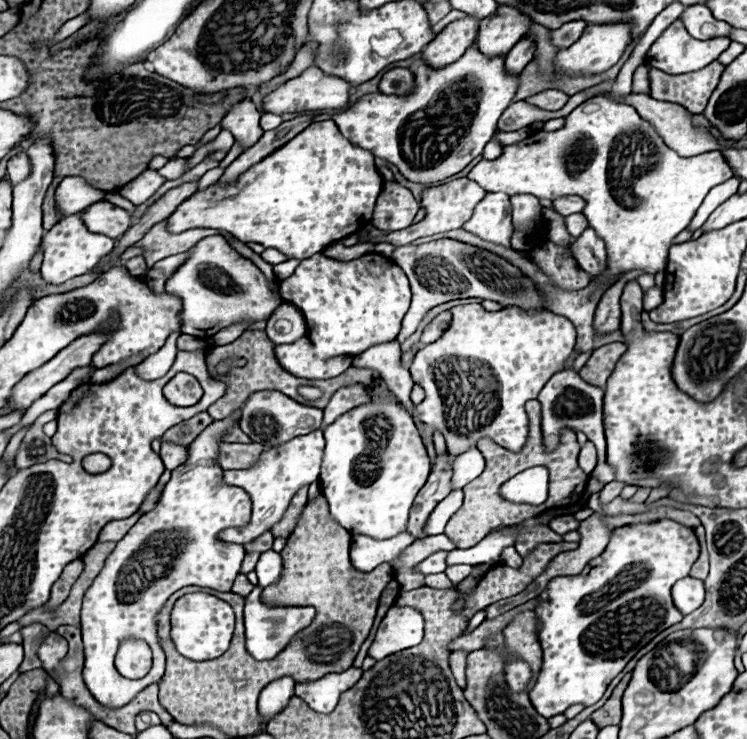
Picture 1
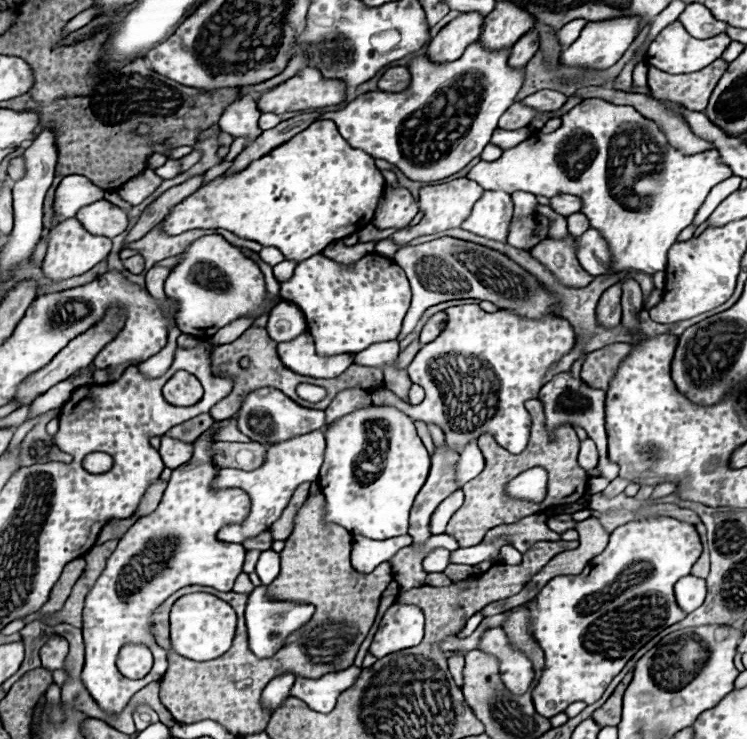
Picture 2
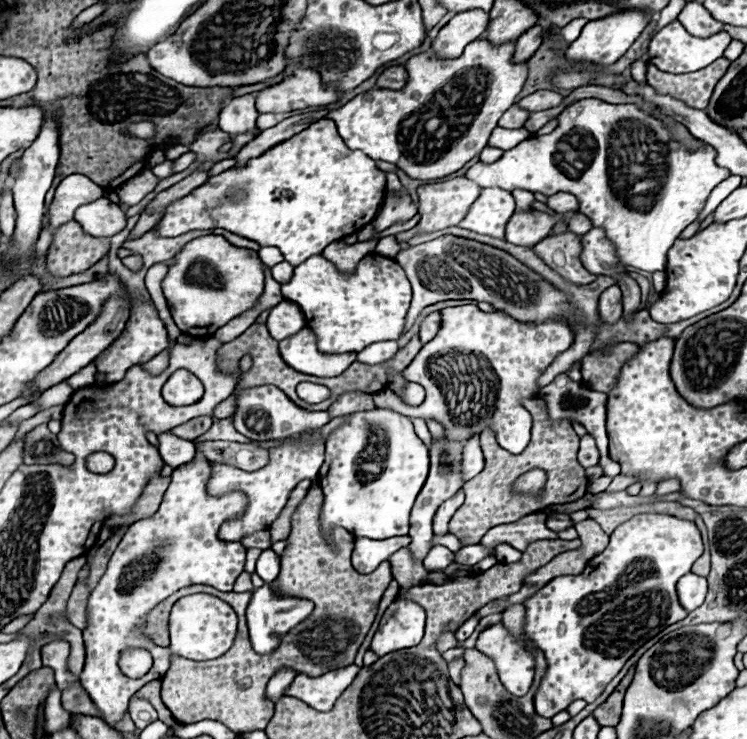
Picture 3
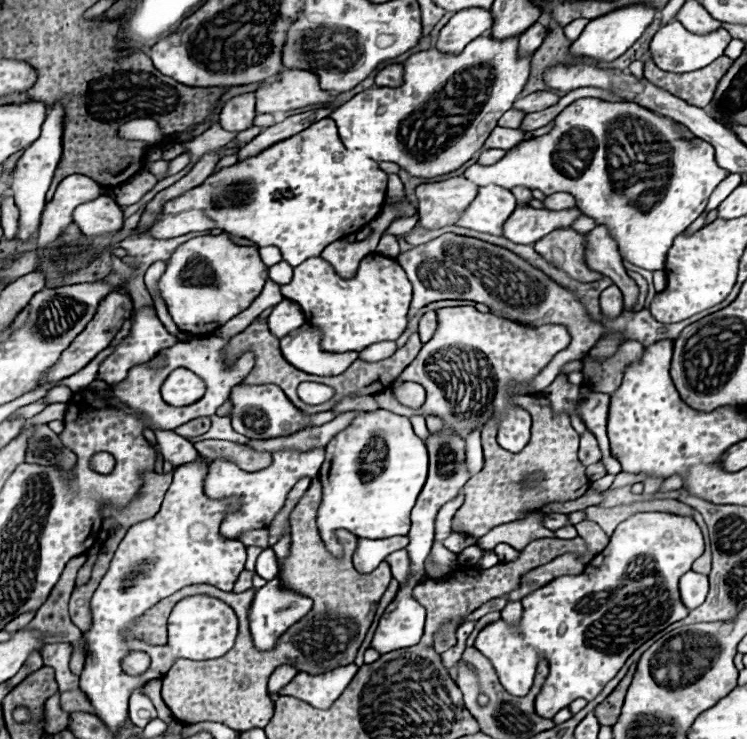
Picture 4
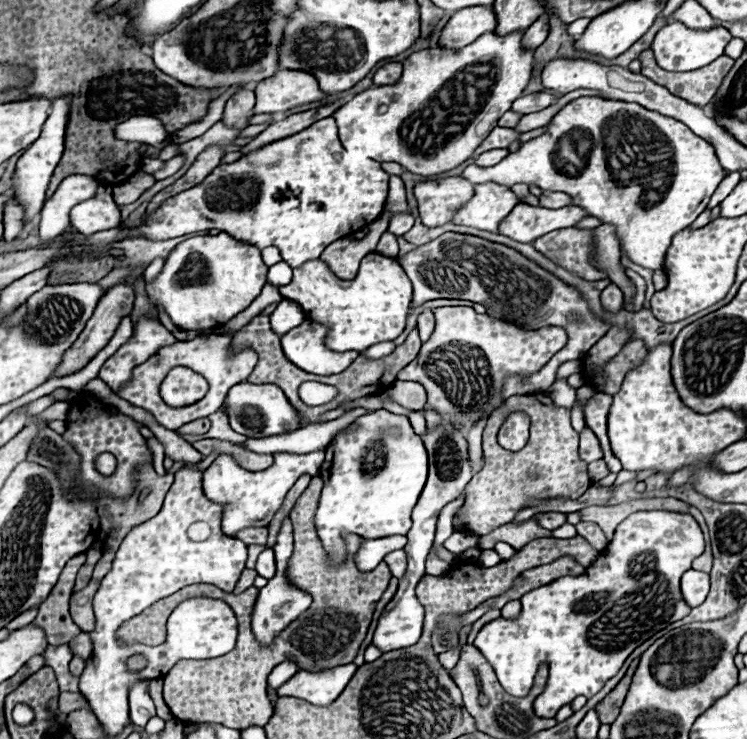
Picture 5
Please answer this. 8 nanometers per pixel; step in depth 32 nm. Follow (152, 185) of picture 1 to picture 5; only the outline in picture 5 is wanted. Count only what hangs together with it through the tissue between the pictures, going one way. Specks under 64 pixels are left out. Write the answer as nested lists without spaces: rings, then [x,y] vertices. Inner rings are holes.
[[[138,172],[138,178],[128,178],[124,184],[116,184],[114,186],[114,202],[116,204],[130,204],[134,200],[140,198],[140,194],[144,190],[148,190],[156,180],[146,174],[146,172]]]

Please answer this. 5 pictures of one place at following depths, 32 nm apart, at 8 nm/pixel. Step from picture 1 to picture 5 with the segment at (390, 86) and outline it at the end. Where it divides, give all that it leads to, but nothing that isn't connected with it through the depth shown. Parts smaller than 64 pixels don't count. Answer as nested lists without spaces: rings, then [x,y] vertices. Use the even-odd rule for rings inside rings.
[[[388,62],[382,68],[376,70],[374,74],[374,84],[384,86],[384,84],[396,84],[402,74],[402,64],[400,62]]]

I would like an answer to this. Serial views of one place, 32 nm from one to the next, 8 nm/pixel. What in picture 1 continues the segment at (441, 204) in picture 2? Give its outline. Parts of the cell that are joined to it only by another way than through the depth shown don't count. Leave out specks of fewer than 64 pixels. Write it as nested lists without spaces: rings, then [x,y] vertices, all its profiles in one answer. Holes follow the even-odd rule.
[[[458,178],[458,180],[452,180],[448,184],[426,188],[426,190],[422,190],[422,200],[420,200],[420,206],[426,210],[424,220],[418,222],[418,224],[412,224],[410,228],[390,232],[388,238],[378,238],[378,240],[372,240],[372,242],[392,242],[394,246],[406,246],[406,244],[414,242],[416,238],[422,238],[422,236],[432,236],[432,234],[438,234],[438,232],[462,228],[464,222],[472,216],[474,206],[484,198],[484,194],[486,192],[476,182],[472,182],[468,178]]]

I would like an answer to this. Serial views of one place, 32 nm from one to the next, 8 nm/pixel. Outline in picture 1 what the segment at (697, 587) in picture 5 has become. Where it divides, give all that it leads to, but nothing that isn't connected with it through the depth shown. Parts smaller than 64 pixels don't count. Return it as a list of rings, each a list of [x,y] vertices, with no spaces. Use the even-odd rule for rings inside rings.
[[[686,576],[674,584],[672,598],[680,612],[690,614],[696,608],[700,608],[700,604],[704,602],[704,582],[698,578]]]

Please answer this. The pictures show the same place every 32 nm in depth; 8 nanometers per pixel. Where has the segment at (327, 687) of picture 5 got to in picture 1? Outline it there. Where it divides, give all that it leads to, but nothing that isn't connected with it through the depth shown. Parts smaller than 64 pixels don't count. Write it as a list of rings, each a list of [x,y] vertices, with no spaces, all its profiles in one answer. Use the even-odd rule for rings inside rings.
[[[352,666],[346,672],[328,674],[328,676],[322,676],[320,680],[296,682],[294,696],[302,698],[312,710],[328,714],[336,708],[340,694],[352,688],[356,680],[360,680],[360,676],[362,676],[362,670]]]

